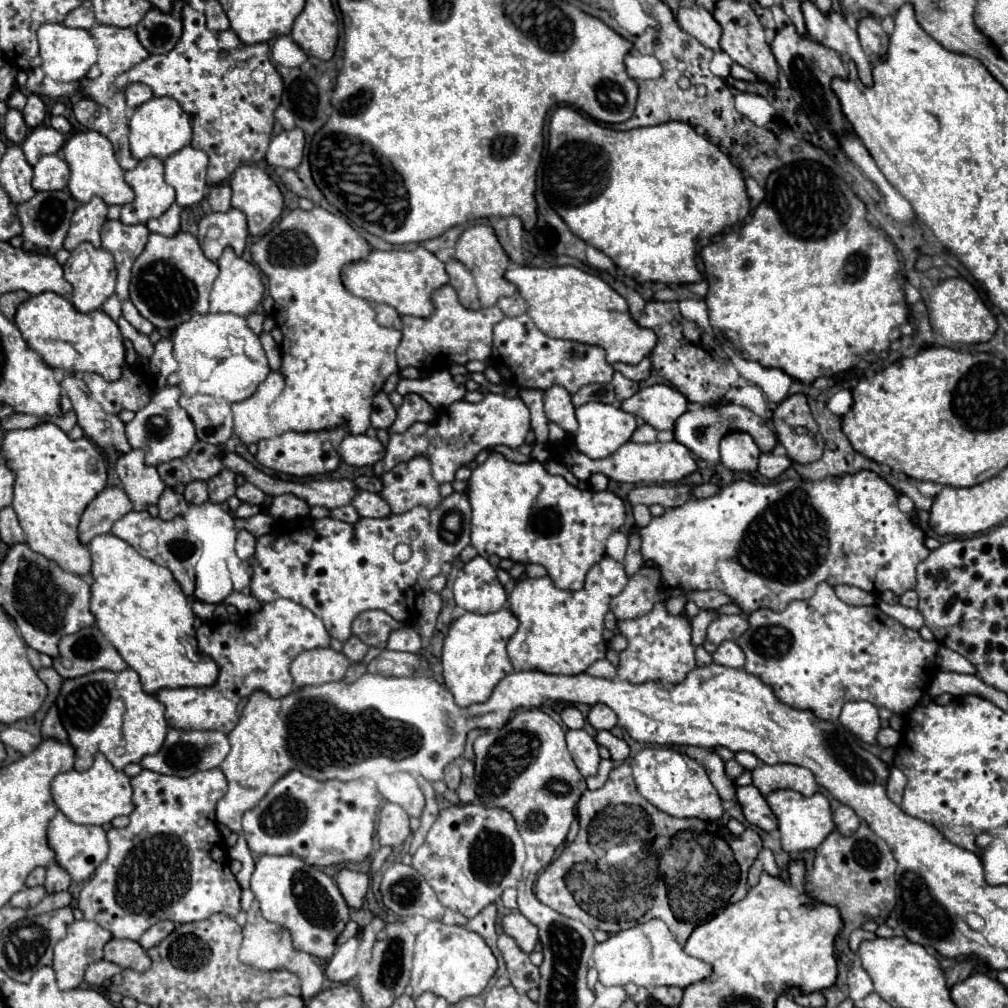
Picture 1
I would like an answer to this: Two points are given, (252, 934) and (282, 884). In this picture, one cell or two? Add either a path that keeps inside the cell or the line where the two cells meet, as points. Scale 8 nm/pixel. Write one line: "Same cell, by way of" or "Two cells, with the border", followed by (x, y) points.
Two cells, with the border (256, 901), (260, 904), (261, 914), (269, 922), (280, 924), (283, 928), (286, 928), (286, 931), (290, 932), (293, 944)

